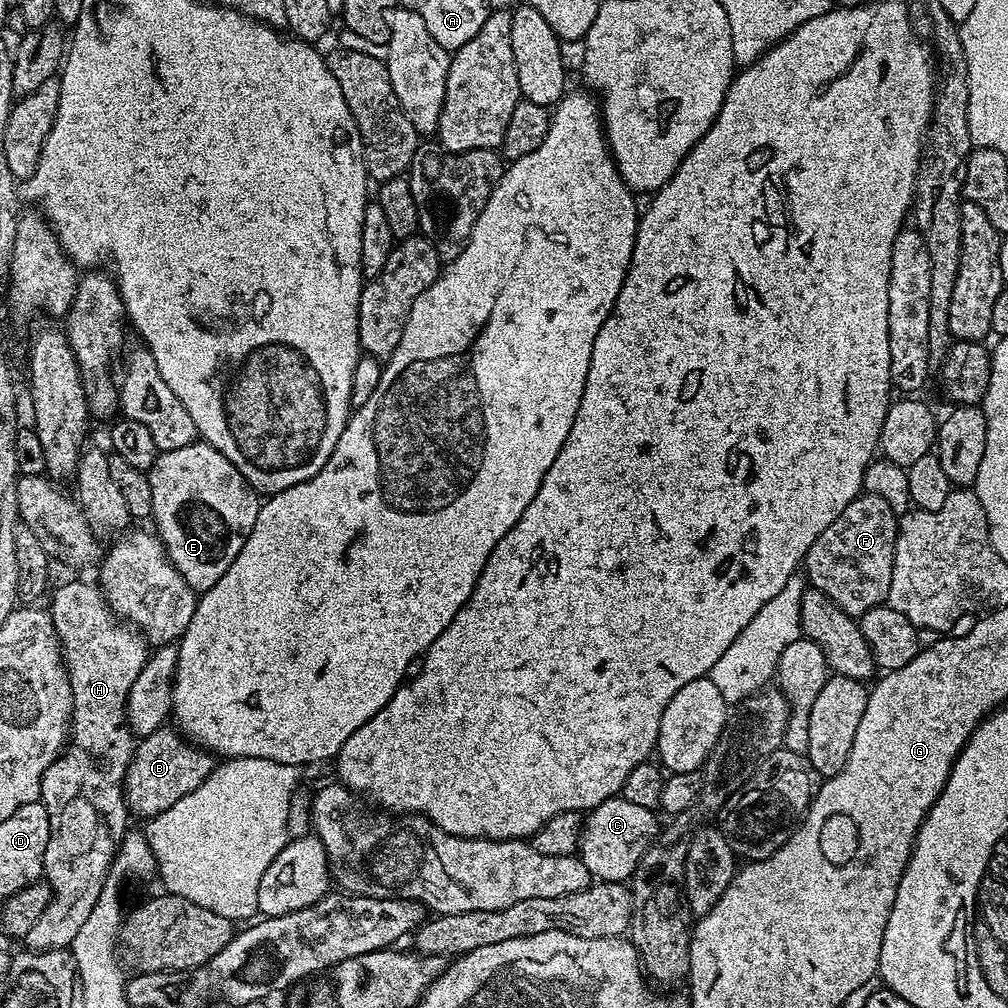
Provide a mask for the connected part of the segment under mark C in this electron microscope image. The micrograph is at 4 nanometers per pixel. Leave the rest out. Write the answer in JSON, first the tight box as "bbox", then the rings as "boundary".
{"bbox":[578,795,658,882],"boundary":[[[623,795],[614,796],[591,809],[582,824],[578,849],[589,877],[600,882],[627,881],[658,835],[656,815],[651,808],[626,802]]]}

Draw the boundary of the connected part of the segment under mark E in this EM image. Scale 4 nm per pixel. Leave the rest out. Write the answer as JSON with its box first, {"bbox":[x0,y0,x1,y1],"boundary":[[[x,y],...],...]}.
{"bbox":[148,442,262,594],"boundary":[[[197,442],[190,446],[182,446],[182,450],[170,450],[159,453],[148,473],[150,490],[154,494],[154,506],[152,507],[151,523],[154,531],[164,544],[166,554],[170,562],[186,578],[186,582],[197,594],[203,594],[230,570],[230,562],[238,558],[238,550],[242,550],[242,542],[254,530],[254,518],[258,518],[262,500],[255,488],[249,484],[248,479],[236,469],[234,462],[226,458],[214,446]]]}

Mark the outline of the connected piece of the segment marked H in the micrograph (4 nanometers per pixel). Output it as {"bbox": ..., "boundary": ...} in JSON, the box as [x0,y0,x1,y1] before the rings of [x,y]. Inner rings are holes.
{"bbox":[22,580,150,952],"boundary":[[[72,580],[51,593],[48,613],[60,640],[64,664],[68,668],[72,691],[72,722],[70,739],[60,756],[46,770],[40,787],[39,803],[46,806],[50,822],[50,838],[46,842],[43,879],[52,888],[52,901],[42,918],[30,926],[22,940],[33,952],[67,949],[74,942],[78,930],[86,924],[90,912],[102,894],[108,871],[119,850],[125,832],[129,831],[130,813],[124,790],[124,780],[132,755],[136,752],[137,737],[128,726],[128,695],[134,678],[142,674],[150,655],[147,637],[135,625],[121,619],[109,606],[103,592],[95,583]]]}

